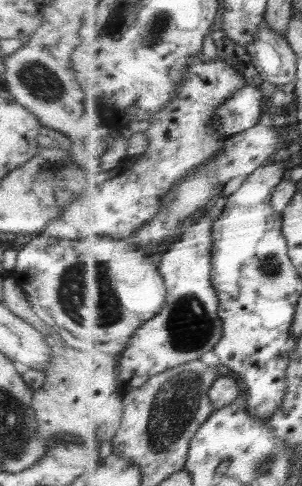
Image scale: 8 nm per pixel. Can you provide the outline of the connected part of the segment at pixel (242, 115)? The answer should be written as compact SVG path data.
M251 84L238 90L225 104L219 106L214 129L230 136L250 130L260 122L265 99L264 92L258 84Z

